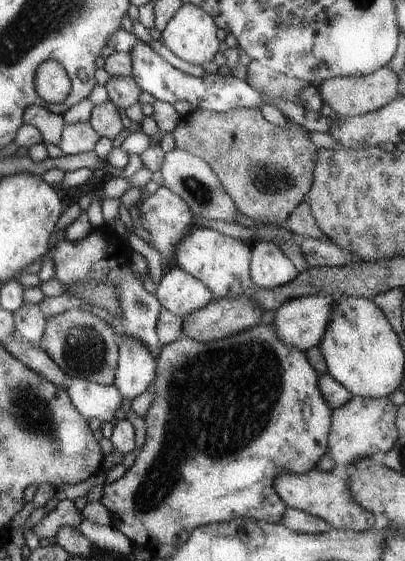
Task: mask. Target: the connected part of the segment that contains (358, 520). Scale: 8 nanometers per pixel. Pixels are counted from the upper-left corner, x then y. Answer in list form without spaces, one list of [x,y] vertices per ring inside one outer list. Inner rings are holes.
[[[312,468],[298,474],[283,473],[272,480],[272,488],[287,507],[322,518],[330,529],[362,532],[369,531],[374,524],[374,515],[354,504],[350,492],[347,491],[346,481],[331,471]]]

